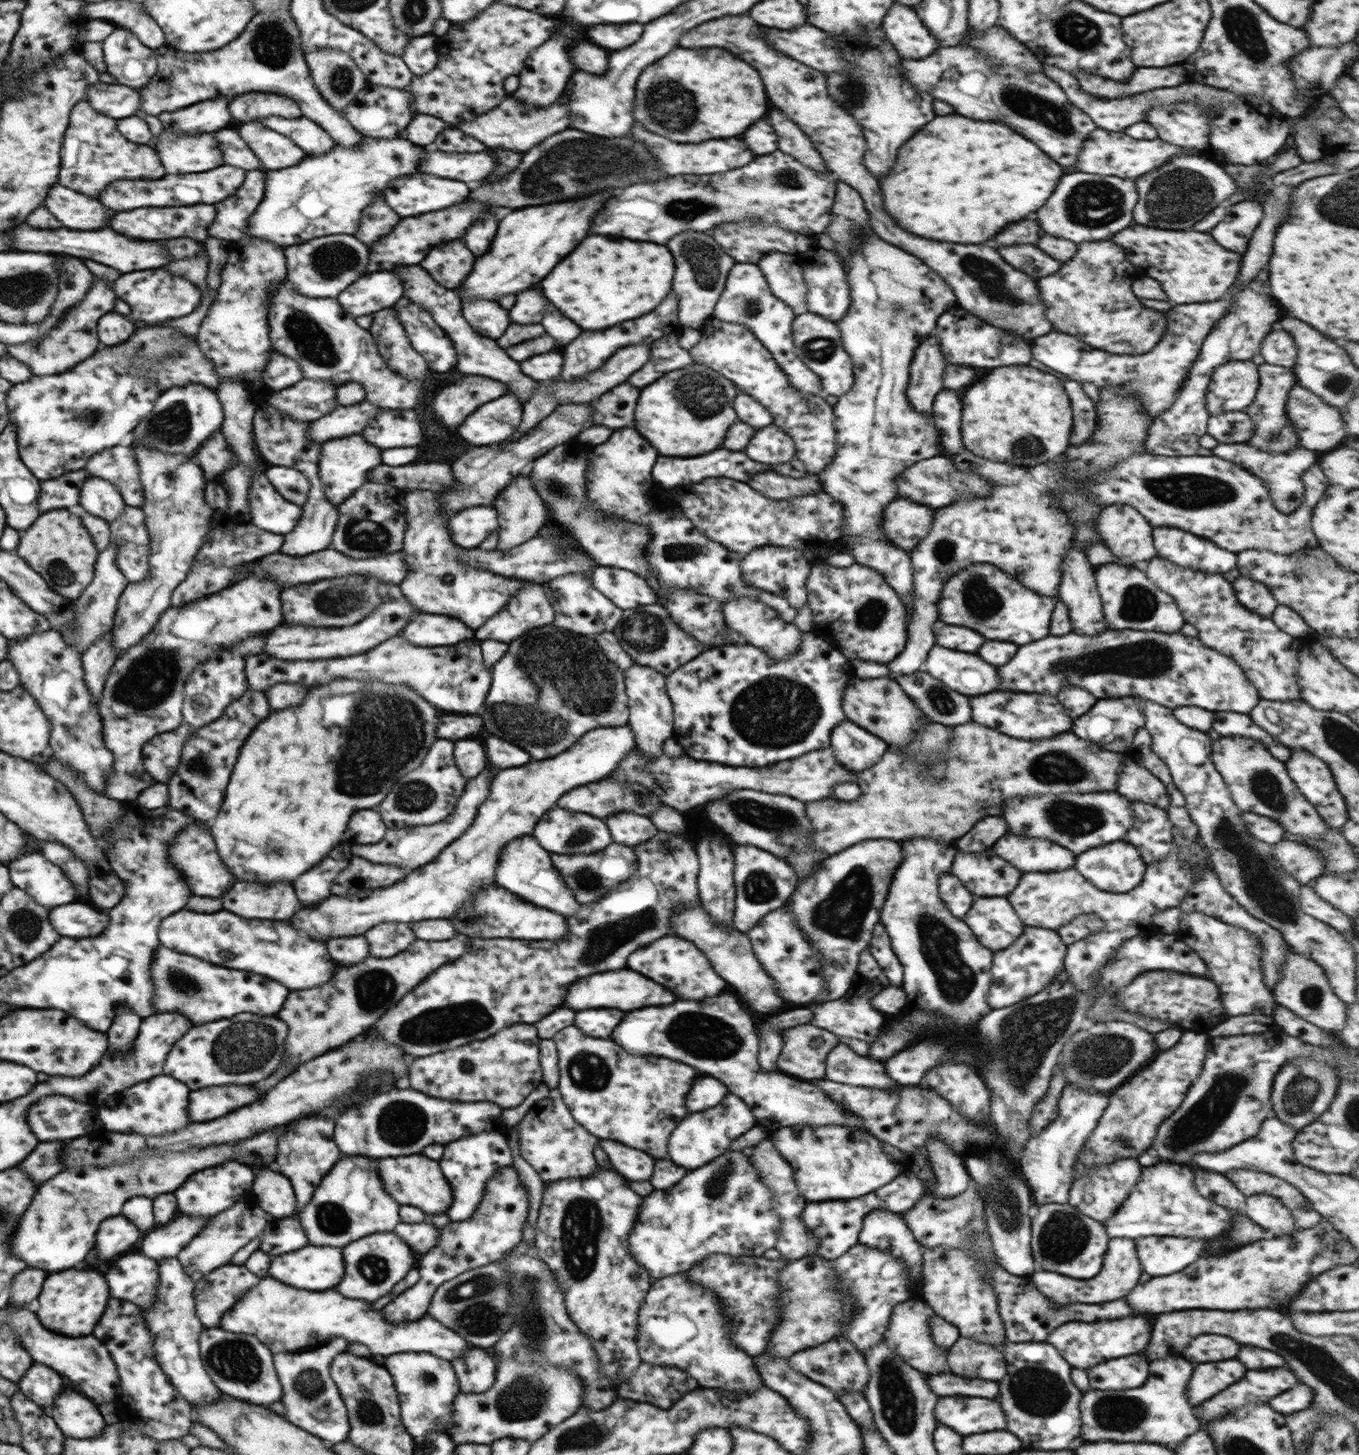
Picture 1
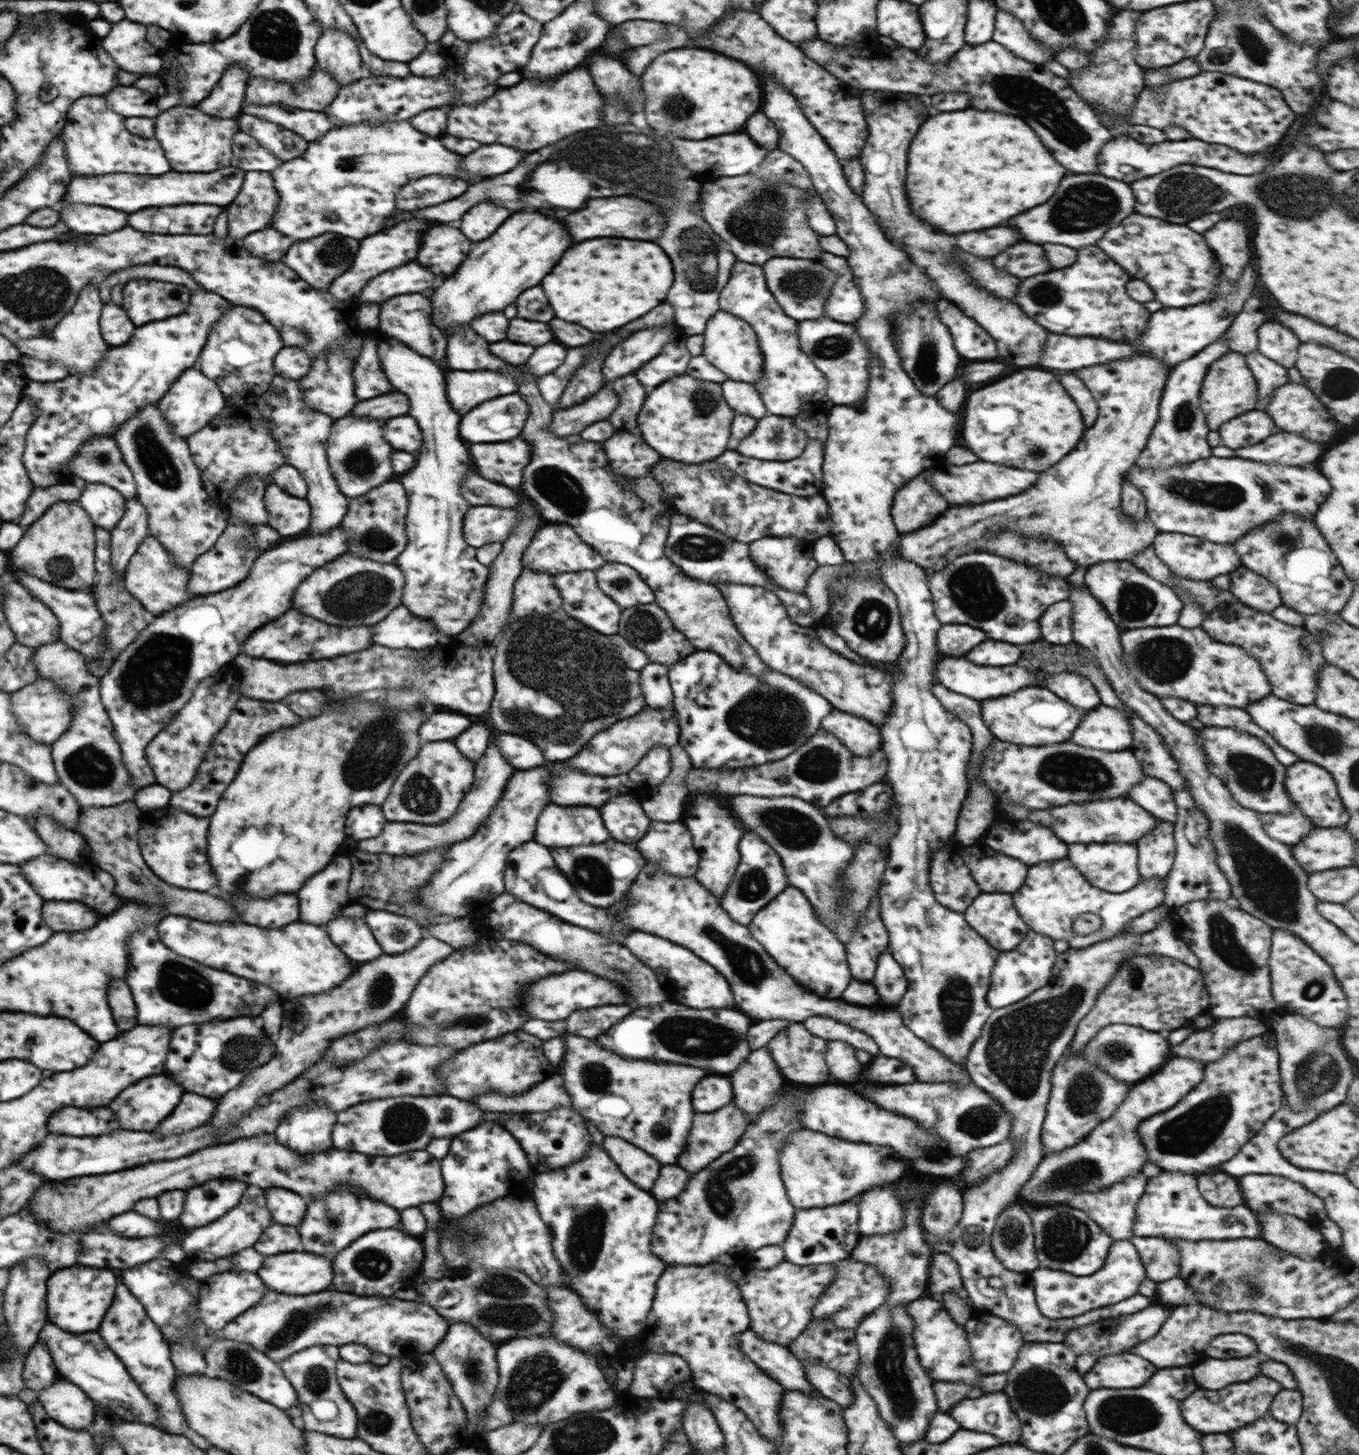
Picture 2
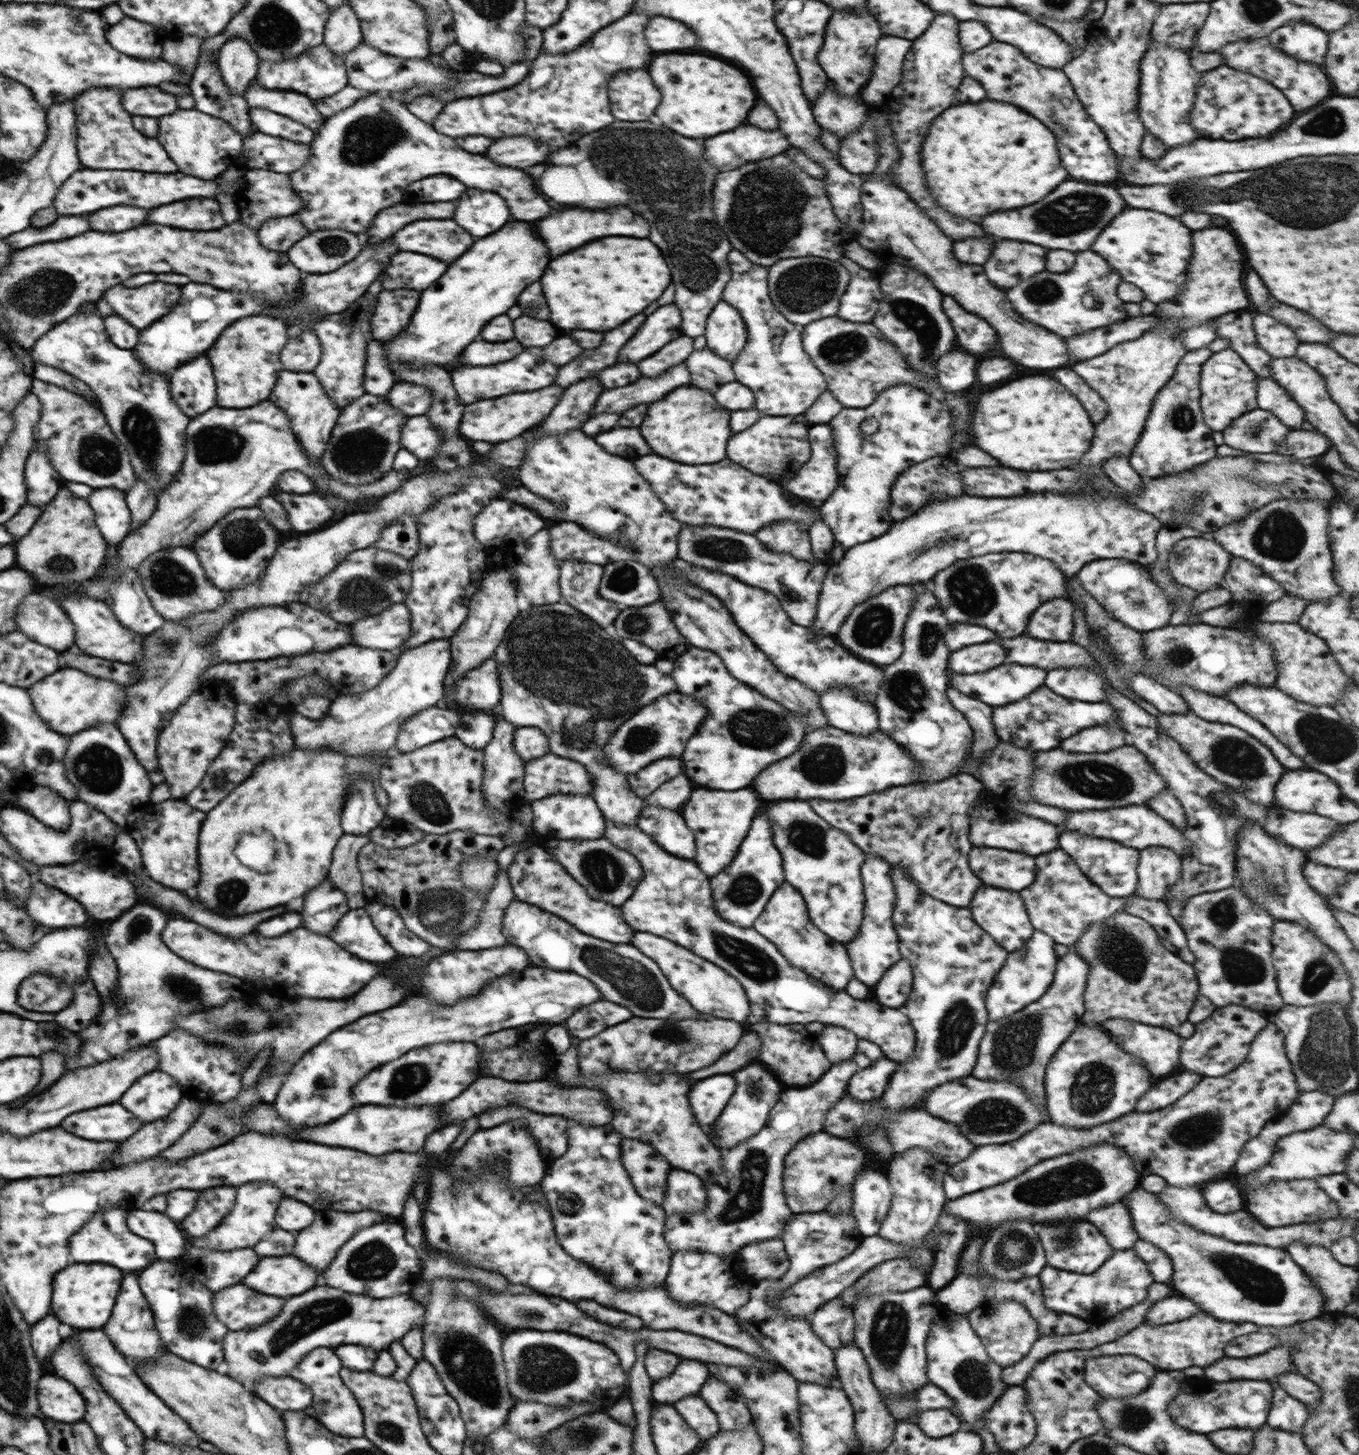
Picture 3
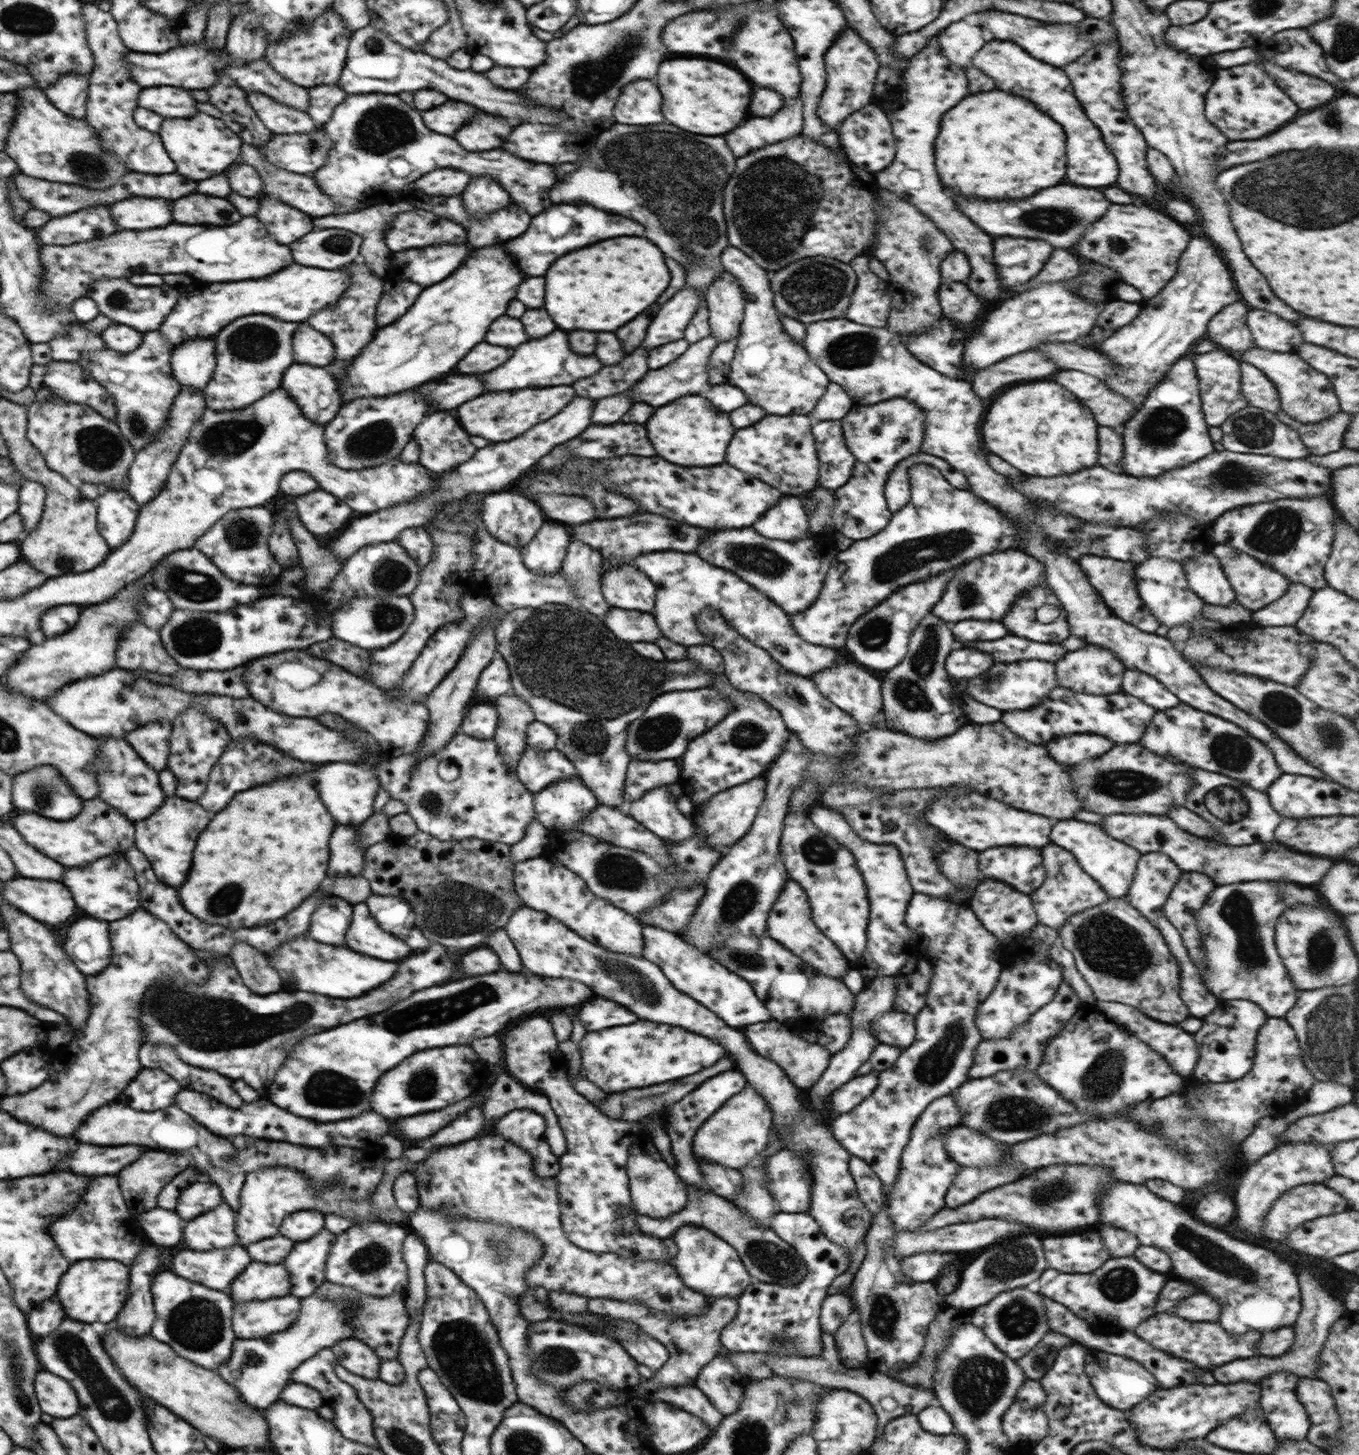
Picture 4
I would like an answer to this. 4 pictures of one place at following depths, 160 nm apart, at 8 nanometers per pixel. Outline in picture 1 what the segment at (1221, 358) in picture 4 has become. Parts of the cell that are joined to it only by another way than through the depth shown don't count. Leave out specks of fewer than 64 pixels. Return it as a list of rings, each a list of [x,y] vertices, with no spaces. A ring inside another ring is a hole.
[[[1232,360],[1212,373],[1206,393],[1210,415],[1245,411],[1253,404],[1259,387],[1258,367],[1251,360]]]

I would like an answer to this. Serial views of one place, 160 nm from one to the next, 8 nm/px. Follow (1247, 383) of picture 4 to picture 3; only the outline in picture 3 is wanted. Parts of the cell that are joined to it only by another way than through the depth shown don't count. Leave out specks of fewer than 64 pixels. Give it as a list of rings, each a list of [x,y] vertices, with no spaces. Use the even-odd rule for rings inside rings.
[[[1271,376],[1257,379],[1257,403],[1260,409],[1272,412],[1288,428],[1300,426],[1305,421],[1305,410],[1287,394],[1285,388]]]

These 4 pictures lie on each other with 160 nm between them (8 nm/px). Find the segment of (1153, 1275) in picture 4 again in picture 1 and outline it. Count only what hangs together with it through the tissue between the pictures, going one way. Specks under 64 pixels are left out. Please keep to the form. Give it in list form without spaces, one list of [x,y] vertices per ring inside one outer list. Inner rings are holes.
[[[1111,1238],[1104,1255],[1104,1266],[1100,1276],[1094,1276],[1092,1280],[1072,1280],[1068,1276],[1060,1276],[1056,1272],[1034,1271],[1033,1281],[1040,1294],[1050,1298],[1056,1304],[1068,1304],[1068,1302],[1082,1302],[1082,1304],[1102,1304],[1112,1302],[1130,1292],[1138,1284],[1138,1278],[1142,1274],[1142,1266],[1138,1262],[1137,1248],[1134,1239]]]

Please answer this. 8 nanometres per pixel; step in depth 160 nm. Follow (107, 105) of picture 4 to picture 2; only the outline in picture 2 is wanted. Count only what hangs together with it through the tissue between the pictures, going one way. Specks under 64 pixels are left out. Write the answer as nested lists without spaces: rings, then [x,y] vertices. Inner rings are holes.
[[[84,96],[75,100],[66,113],[66,124],[61,135],[68,169],[75,177],[98,176],[112,172],[128,174],[152,174],[160,176],[170,172],[170,164],[164,156],[158,140],[146,140],[126,130],[126,118],[106,106],[107,101],[100,96]]]

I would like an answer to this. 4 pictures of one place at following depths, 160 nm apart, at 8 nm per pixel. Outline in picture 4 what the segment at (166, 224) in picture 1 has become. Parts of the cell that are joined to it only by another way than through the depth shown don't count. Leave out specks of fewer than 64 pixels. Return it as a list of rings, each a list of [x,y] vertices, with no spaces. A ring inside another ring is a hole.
[[[192,194],[174,200],[172,216],[174,222],[178,224],[214,224],[214,226],[236,224],[242,218],[240,212],[236,212],[236,208],[228,200],[204,194]]]

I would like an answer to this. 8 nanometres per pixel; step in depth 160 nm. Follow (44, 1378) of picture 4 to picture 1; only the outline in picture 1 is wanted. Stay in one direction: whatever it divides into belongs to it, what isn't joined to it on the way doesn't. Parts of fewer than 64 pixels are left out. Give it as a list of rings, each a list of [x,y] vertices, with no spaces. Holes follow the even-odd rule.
[[[70,1385],[65,1386],[46,1412],[56,1420],[67,1438],[94,1439],[103,1435],[108,1425],[98,1408],[95,1401]]]

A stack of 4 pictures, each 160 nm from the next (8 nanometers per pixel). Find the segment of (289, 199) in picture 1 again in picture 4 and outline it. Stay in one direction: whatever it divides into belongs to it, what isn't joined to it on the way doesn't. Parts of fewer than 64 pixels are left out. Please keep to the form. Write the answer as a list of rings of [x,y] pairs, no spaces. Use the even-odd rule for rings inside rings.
[[[349,94],[322,127],[330,137],[333,148],[327,152],[326,162],[318,170],[310,171],[309,176],[315,180],[320,191],[338,205],[334,215],[362,210],[366,208],[358,204],[362,196],[378,196],[392,190],[400,192],[410,182],[436,168],[460,168],[472,178],[490,176],[492,180],[500,182],[500,186],[512,196],[514,204],[520,204],[520,208],[524,208],[532,216],[552,206],[548,198],[548,190],[556,184],[552,166],[532,164],[502,150],[468,152],[460,148],[454,138],[428,130],[422,122],[422,112],[402,101],[398,94]],[[394,158],[404,158],[406,162],[416,166],[414,180],[398,180],[394,176],[388,167],[390,160]]]

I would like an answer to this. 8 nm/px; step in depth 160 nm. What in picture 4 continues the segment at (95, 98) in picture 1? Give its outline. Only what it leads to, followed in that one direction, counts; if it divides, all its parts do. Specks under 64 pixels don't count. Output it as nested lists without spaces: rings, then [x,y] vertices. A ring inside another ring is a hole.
[[[174,86],[144,88],[144,100],[140,100],[140,108],[148,108],[164,118],[188,118],[198,112],[196,100],[186,90]]]

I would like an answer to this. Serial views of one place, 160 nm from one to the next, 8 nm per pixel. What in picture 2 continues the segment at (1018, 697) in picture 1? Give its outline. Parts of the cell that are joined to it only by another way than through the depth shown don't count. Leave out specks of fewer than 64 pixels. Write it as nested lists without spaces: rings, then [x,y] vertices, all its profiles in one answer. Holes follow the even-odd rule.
[[[1036,686],[1022,688],[1004,698],[982,702],[982,718],[990,732],[1004,742],[1022,746],[1046,746],[1050,742],[1062,743],[1068,740],[1072,732],[1078,728],[1078,720],[1082,720],[1084,714],[1086,714],[1084,710],[1070,706],[1062,698],[1054,696],[1048,688]]]

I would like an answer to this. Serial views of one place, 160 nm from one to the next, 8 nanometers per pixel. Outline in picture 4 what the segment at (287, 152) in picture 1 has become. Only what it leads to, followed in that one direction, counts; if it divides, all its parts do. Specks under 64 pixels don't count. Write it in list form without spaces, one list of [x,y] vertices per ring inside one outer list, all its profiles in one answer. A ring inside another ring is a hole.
[[[252,92],[248,94],[248,102],[256,110],[262,124],[274,135],[302,134],[315,129],[314,122],[307,112],[278,104],[265,94]]]

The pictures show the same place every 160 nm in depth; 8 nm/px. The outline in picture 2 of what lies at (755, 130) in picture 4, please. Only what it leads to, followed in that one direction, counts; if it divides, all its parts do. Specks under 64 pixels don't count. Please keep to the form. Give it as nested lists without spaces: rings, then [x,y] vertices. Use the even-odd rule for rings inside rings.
[[[724,134],[714,136],[708,140],[682,140],[672,138],[670,140],[674,154],[680,158],[680,164],[694,170],[694,172],[712,172],[714,176],[740,176],[756,168],[764,156],[768,154],[767,148],[760,148],[754,144],[754,140],[748,134]]]

